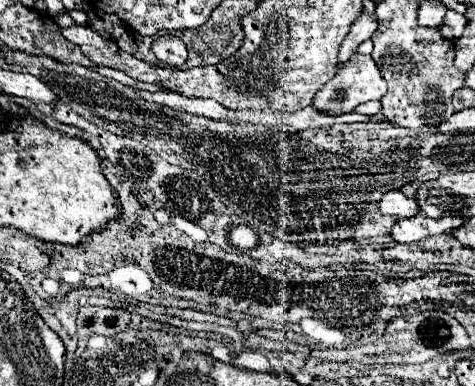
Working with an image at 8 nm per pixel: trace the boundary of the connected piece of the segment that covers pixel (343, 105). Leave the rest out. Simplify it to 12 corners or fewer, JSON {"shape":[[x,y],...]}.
{"shape":[[356,53],[314,99],[328,115],[382,99],[386,81]]}

